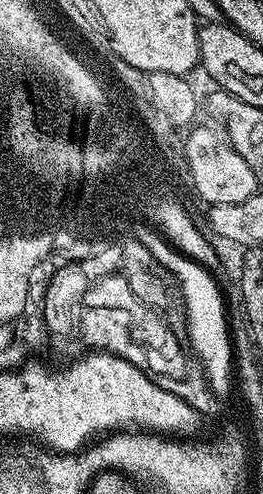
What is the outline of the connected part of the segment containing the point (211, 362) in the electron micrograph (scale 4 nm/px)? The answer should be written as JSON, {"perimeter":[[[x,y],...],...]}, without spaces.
{"perimeter":[[[171,256],[171,259],[160,257],[158,264],[167,270],[182,290],[182,305],[191,317],[191,323],[187,326],[187,334],[191,337],[189,346],[194,357],[202,363],[208,384],[215,382],[215,386],[227,386],[227,378],[233,374],[233,347],[225,309],[225,294],[219,291],[218,284],[211,279],[214,278],[212,271],[199,266],[191,258],[182,256]]]}

